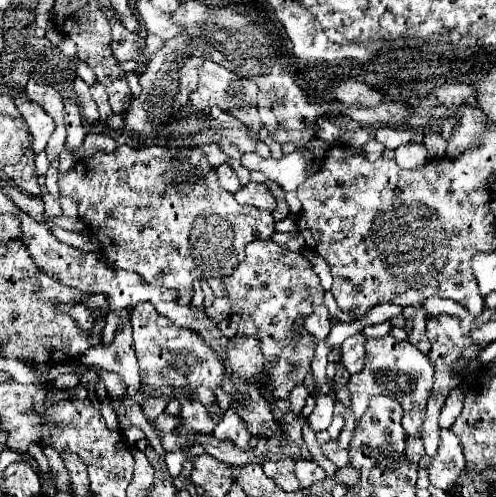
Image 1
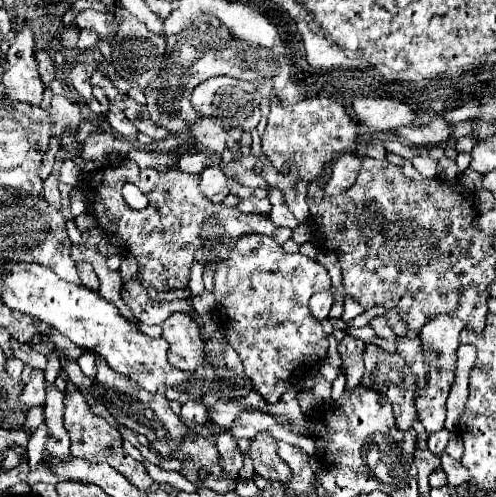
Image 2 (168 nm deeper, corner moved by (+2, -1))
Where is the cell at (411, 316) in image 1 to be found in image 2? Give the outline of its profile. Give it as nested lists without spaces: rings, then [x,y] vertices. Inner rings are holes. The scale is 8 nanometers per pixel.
[[[403,335],[403,337],[397,337],[395,343],[397,343],[397,351],[403,355],[403,359],[411,367],[411,371],[417,375],[417,387],[423,389],[425,387],[425,359],[423,359],[423,349],[421,349],[419,337]]]

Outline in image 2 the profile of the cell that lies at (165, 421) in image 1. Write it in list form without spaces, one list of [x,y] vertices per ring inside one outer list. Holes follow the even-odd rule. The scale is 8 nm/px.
[[[185,403],[181,407],[181,413],[179,413],[181,419],[187,419],[187,421],[193,421],[193,423],[199,423],[203,425],[205,421],[209,421],[209,415],[207,415],[207,409],[203,403]]]

